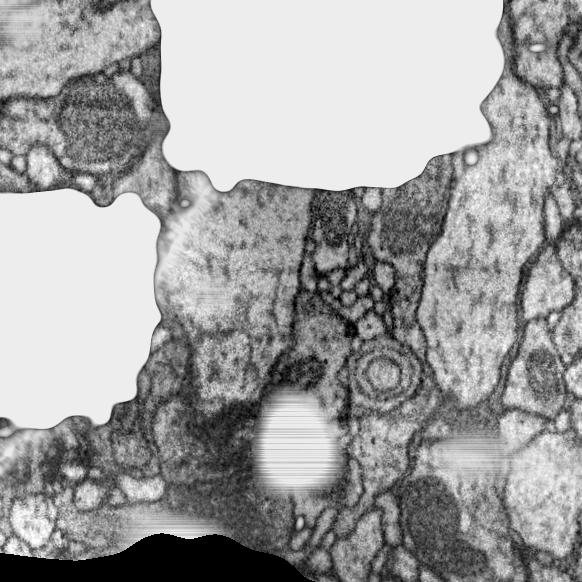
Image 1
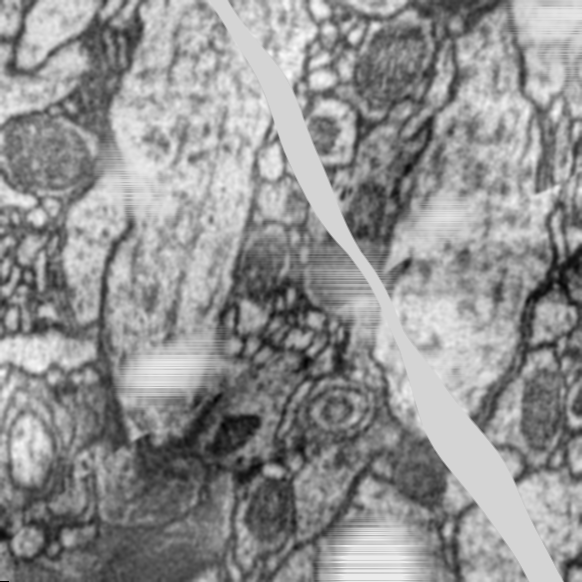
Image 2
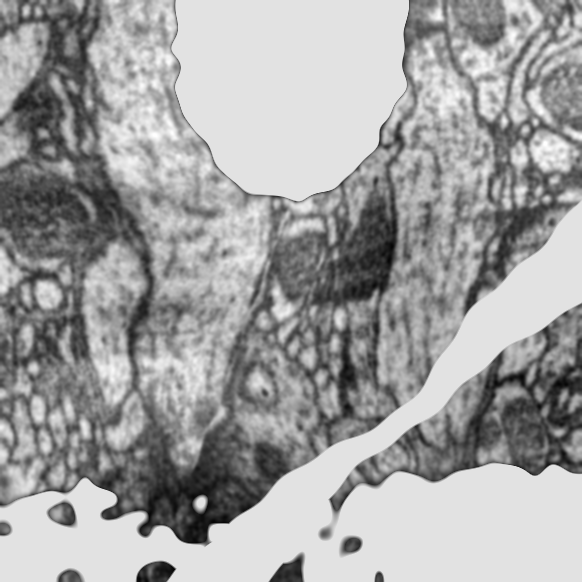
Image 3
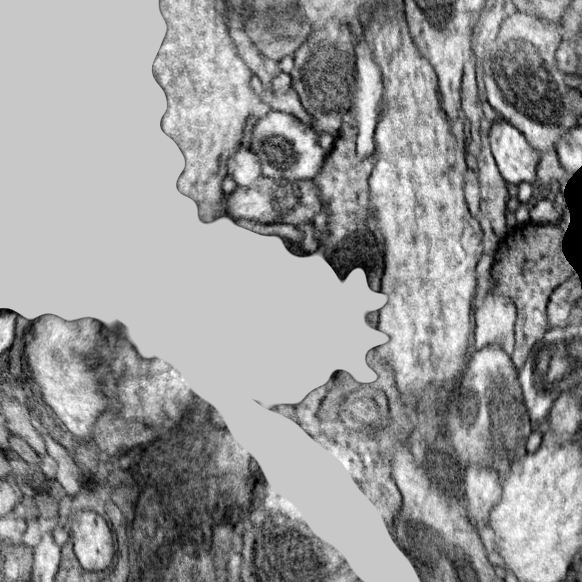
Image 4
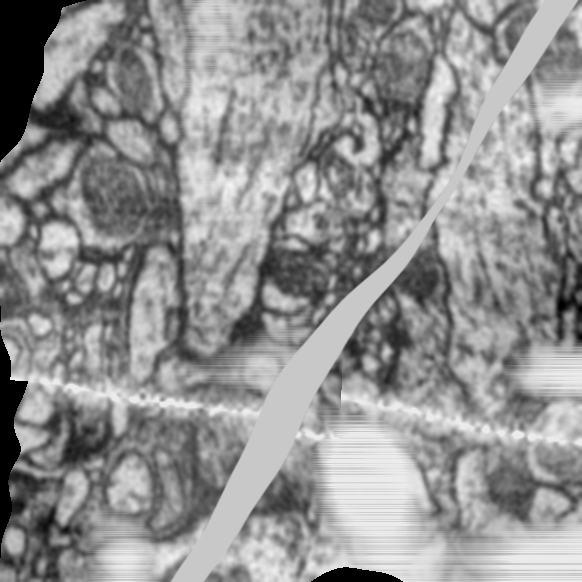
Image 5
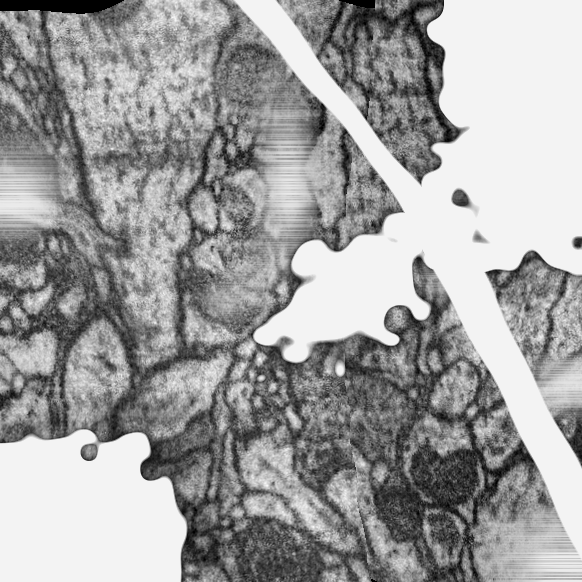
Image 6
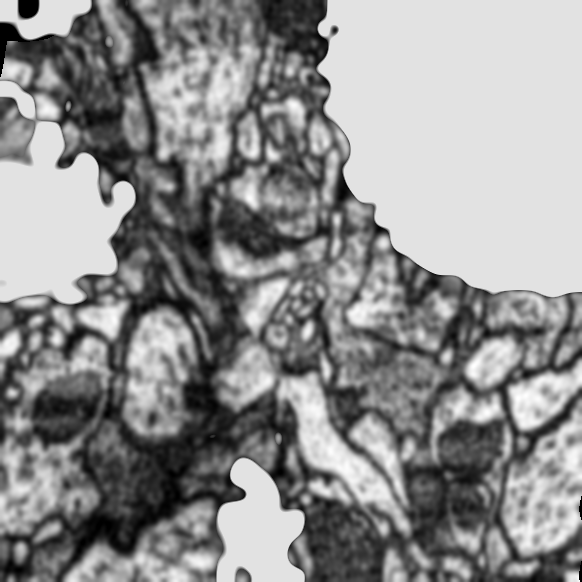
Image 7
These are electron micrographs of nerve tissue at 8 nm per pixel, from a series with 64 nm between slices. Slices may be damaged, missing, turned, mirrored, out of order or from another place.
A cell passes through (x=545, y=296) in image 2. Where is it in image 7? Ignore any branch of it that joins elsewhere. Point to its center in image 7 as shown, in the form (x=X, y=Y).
(x=499, y=354)

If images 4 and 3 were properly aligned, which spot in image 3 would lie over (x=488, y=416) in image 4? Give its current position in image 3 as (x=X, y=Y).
(x=508, y=441)

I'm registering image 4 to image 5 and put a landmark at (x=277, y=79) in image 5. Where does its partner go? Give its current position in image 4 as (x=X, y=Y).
(x=177, y=79)

